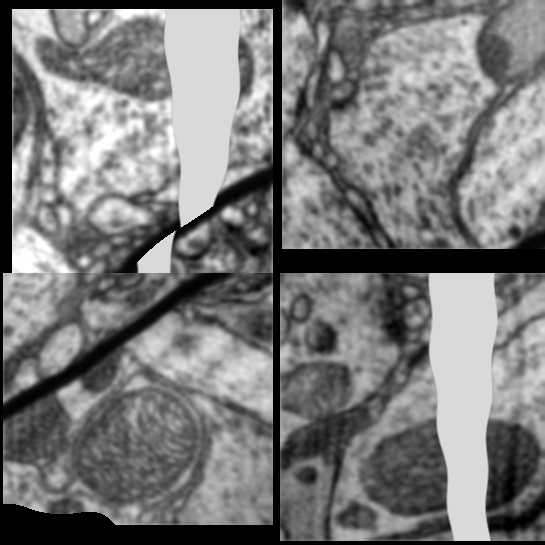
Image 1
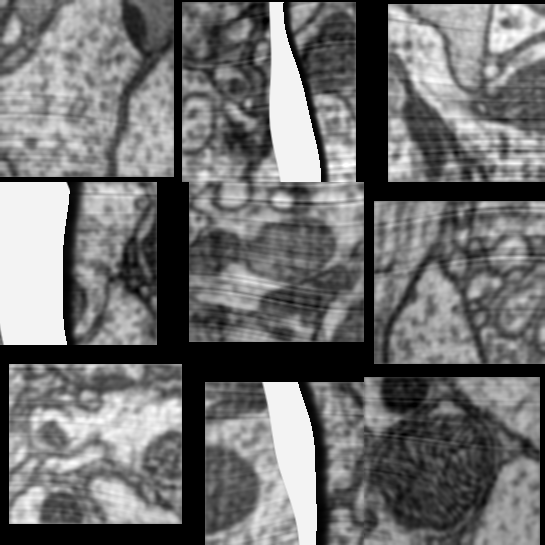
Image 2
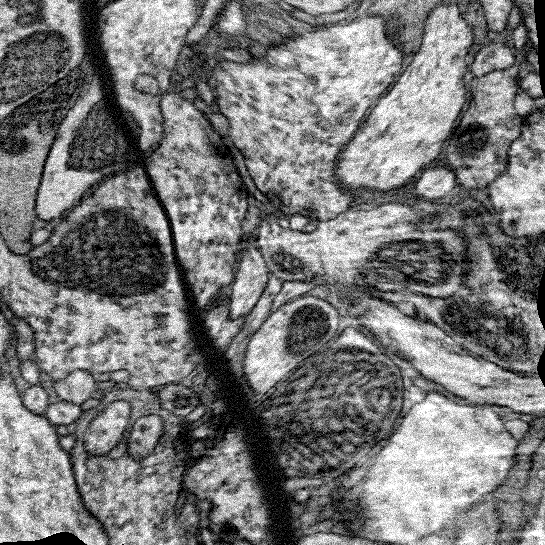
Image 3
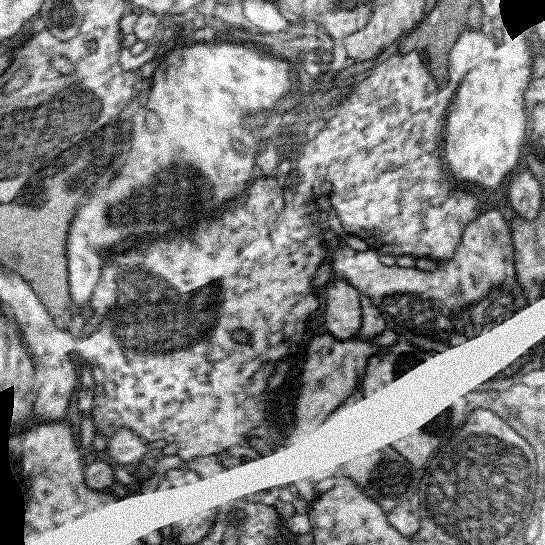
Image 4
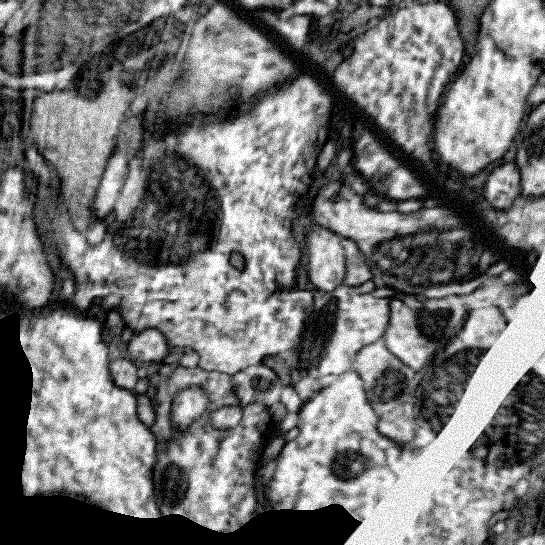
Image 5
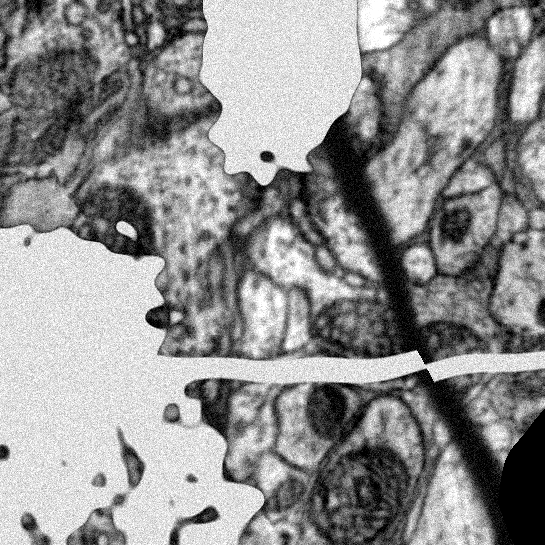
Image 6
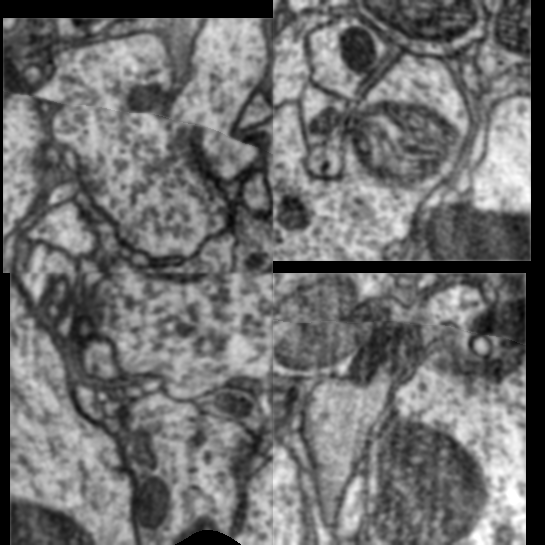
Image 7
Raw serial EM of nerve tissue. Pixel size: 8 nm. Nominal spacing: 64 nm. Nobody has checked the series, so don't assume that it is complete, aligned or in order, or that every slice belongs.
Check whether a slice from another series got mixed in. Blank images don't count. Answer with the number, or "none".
none

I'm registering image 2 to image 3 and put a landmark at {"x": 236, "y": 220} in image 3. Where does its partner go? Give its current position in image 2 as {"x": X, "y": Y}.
{"x": 352, "y": 437}

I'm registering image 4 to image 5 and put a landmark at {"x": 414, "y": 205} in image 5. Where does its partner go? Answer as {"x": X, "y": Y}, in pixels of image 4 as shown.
{"x": 411, "y": 265}

